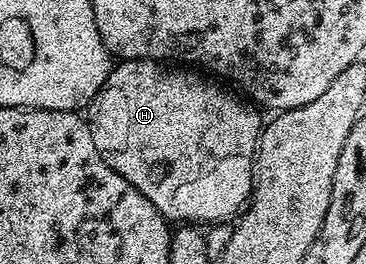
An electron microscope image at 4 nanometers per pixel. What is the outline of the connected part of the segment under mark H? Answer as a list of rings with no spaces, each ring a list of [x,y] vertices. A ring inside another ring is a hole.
[[[120,60],[113,67],[108,74],[108,80],[104,84],[104,89],[93,98],[92,103],[86,109],[86,119],[90,126],[90,134],[94,134],[94,146],[98,146],[98,154],[102,154],[104,161],[118,174],[122,174],[122,178],[126,178],[126,182],[130,182],[130,186],[137,188],[169,221],[199,222],[204,226],[212,226],[217,222],[231,221],[233,219],[231,216],[236,211],[239,213],[249,203],[252,195],[254,161],[258,155],[258,145],[262,131],[262,119],[260,120],[259,116],[261,113],[251,103],[248,103],[249,105],[243,104],[235,96],[235,94],[237,95],[235,91],[232,91],[232,93],[227,92],[224,88],[219,88],[216,85],[219,83],[215,79],[209,78],[199,71],[180,70],[184,72],[171,72],[168,68],[171,67],[154,60]]]

